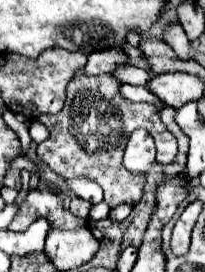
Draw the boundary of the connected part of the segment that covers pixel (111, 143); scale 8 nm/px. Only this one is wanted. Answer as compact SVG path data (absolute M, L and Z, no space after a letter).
M84 69L74 73L70 85L66 87L66 103L64 109L56 115L40 115L36 121L48 127L48 141L38 145L38 159L48 169L56 171L62 177L90 177L98 181L104 189L106 203L110 207L118 207L122 203L136 205L142 197L142 189L146 183L144 175L134 175L122 165L122 155L130 133L138 127L144 127L156 143L156 161L172 163L178 145L174 135L162 125L156 107L148 103L132 103L118 93L120 85L110 75L86 75Z

